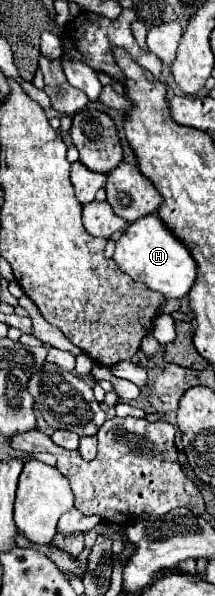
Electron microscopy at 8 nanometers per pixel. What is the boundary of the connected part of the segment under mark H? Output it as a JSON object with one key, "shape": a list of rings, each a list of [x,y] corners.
{"shape":[[[149,214],[129,224],[127,232],[117,240],[113,260],[133,280],[141,280],[165,298],[183,298],[197,280],[197,262],[191,256],[189,248],[155,214]]]}

